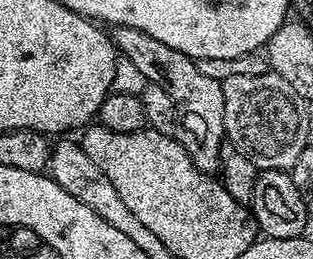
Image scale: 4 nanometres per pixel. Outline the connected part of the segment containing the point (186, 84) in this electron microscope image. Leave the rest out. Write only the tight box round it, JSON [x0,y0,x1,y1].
[111,26,226,175]

